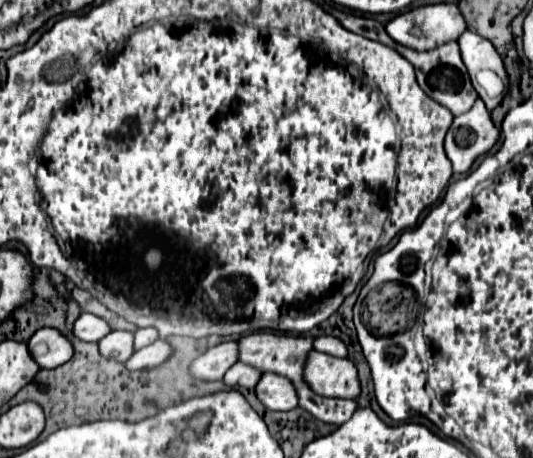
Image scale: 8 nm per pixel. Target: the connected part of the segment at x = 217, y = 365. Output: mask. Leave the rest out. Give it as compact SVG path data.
M226 341L226 343L220 343L216 347L208 349L204 355L200 355L190 365L190 373L202 381L222 379L224 373L236 361L238 361L238 341Z

